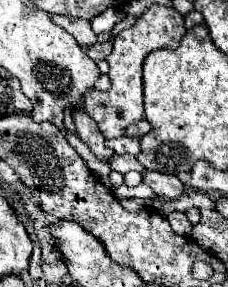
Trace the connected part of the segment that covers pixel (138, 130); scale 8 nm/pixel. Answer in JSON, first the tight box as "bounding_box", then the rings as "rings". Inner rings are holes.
{"bounding_box":[124,118,150,138],"rings":[[[142,118],[142,122],[136,122],[136,124],[132,124],[132,126],[128,126],[126,130],[124,130],[124,134],[126,136],[138,136],[138,138],[142,138],[144,134],[148,134],[150,132],[150,124]]]}

